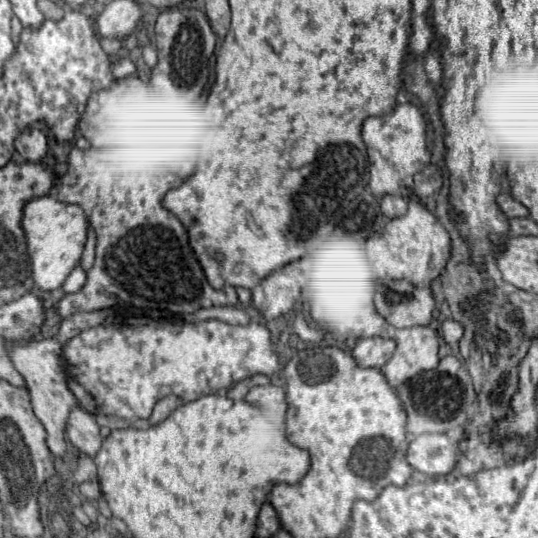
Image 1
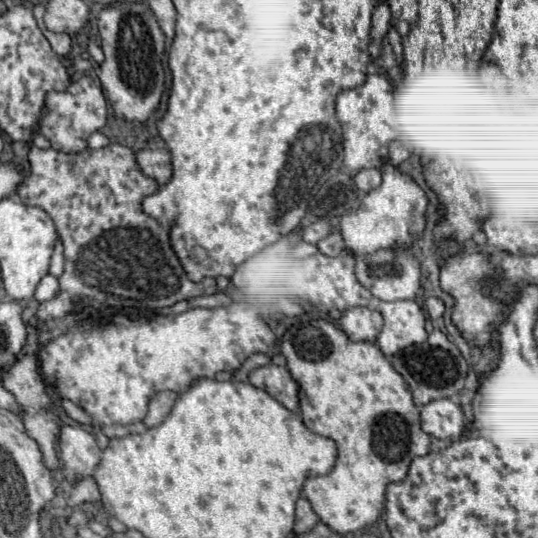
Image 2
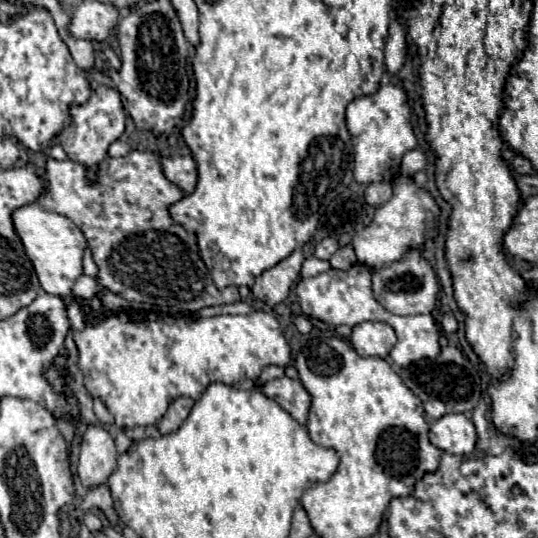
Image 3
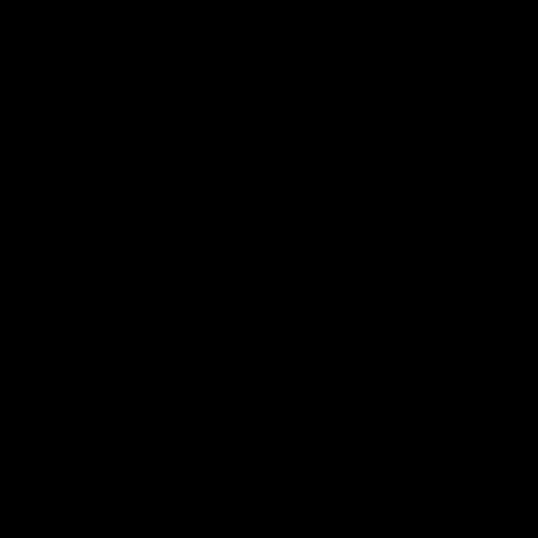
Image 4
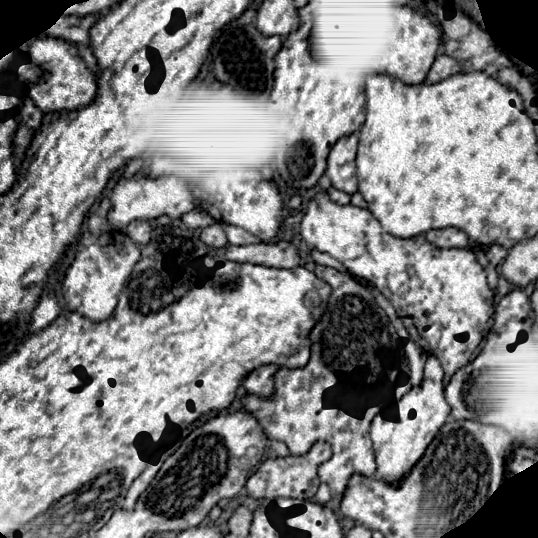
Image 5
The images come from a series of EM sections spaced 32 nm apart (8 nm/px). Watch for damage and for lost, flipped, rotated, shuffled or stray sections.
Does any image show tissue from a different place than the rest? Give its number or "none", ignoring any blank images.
none

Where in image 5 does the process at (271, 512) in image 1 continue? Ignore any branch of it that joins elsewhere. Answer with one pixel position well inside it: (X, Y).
(445, 66)

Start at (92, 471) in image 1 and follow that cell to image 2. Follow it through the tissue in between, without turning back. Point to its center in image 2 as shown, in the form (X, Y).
(86, 492)

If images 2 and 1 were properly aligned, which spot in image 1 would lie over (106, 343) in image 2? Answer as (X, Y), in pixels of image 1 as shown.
(126, 341)

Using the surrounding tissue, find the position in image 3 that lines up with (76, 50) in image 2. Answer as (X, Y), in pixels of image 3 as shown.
(96, 59)

